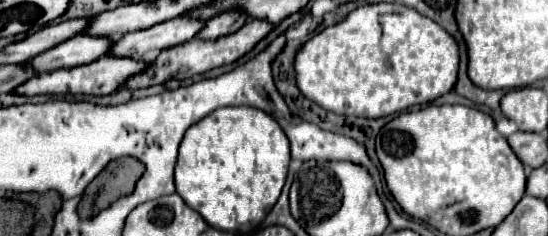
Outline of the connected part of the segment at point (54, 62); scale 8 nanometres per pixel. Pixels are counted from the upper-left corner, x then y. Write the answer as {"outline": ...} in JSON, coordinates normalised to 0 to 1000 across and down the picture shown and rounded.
{"outline":[[[133,157],[126,174],[115,174],[111,191],[75,225],[71,242],[49,258],[49,275],[60,275],[60,292],[71,292],[71,309],[89,309],[115,284],[141,284],[151,267],[177,258],[181,242],[192,242],[203,216],[203,165],[195,157]]]}

